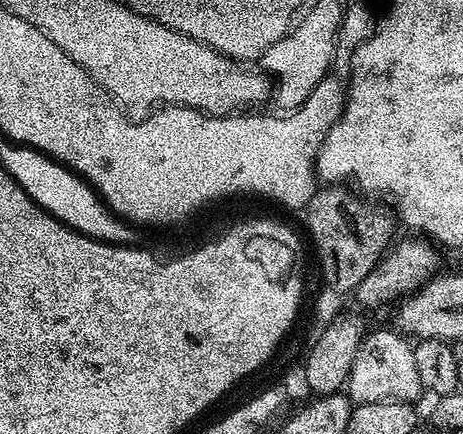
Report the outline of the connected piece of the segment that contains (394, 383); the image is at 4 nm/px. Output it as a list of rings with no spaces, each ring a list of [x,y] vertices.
[[[374,331],[371,335],[369,332],[354,354],[348,380],[348,394],[355,404],[388,401],[414,403],[424,395],[411,340],[405,334],[395,331]]]

